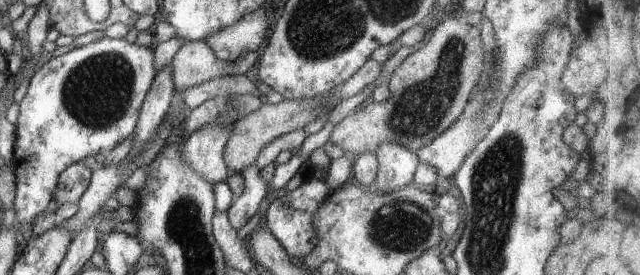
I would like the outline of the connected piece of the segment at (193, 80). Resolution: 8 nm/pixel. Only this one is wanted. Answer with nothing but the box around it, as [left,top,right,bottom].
[165,41,258,129]

